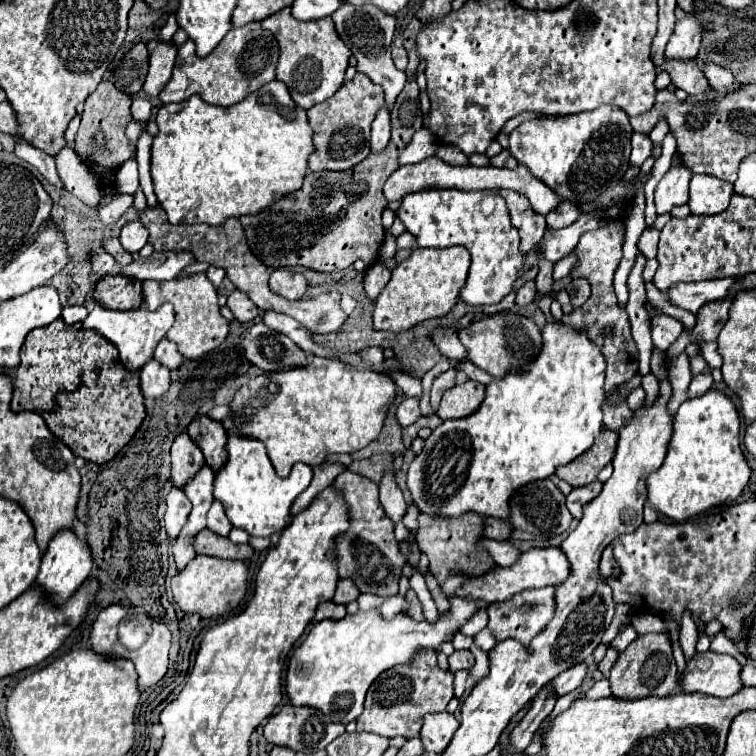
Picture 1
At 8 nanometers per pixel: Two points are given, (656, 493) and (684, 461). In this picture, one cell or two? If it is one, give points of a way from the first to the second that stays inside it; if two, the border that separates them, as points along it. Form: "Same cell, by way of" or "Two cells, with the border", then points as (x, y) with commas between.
Same cell, by way of (673, 473)

